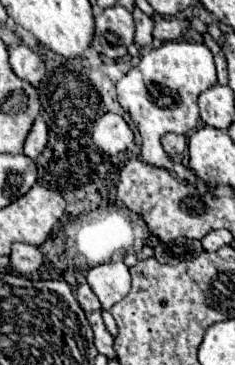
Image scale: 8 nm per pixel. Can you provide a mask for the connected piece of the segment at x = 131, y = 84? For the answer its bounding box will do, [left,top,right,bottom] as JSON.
[116,42,216,194]

